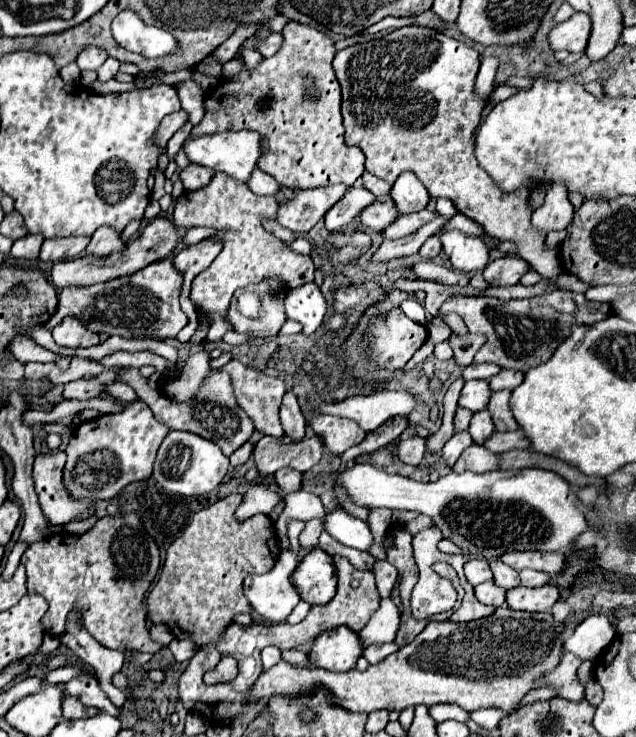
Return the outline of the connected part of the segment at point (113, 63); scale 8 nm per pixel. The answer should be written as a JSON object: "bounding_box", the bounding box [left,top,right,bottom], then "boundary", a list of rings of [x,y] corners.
{"bounding_box":[97,58,119,82],"boundary":[[[107,58],[105,64],[101,68],[97,68],[97,80],[101,82],[107,82],[109,78],[113,78],[113,74],[119,70],[119,60],[113,60],[113,58]]]}

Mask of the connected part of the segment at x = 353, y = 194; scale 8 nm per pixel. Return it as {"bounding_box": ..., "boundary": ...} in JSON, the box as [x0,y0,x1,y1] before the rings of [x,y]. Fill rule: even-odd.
{"bounding_box":[325,186,375,232],"boundary":[[[363,186],[347,188],[343,198],[337,204],[333,204],[333,208],[329,208],[329,212],[325,214],[325,228],[329,232],[339,232],[347,222],[355,220],[363,208],[373,204],[373,200],[375,196]]]}

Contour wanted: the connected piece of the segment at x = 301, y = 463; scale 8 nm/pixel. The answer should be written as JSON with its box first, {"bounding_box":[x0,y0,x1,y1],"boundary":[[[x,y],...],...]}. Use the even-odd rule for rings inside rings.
{"bounding_box":[255,436,325,476],"boundary":[[[263,436],[255,450],[255,466],[263,476],[271,476],[279,468],[293,468],[297,472],[307,472],[311,470],[323,456],[325,448],[319,436],[303,438],[301,442],[291,442],[291,444],[281,444],[279,438]]]}

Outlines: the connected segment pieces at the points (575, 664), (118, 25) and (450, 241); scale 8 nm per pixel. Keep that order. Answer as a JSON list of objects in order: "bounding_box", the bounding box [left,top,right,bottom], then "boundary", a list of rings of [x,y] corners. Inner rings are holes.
[{"bounding_box":[535,652,585,702],"boundary":[[[565,652],[561,656],[561,662],[551,672],[547,672],[545,676],[541,676],[537,680],[535,688],[551,686],[551,688],[555,688],[555,696],[559,696],[559,698],[567,698],[573,702],[583,700],[585,698],[585,686],[577,682],[579,664],[581,664],[581,660],[575,654]]]},{"bounding_box":[111,10,177,58],"boundary":[[[123,10],[111,24],[115,42],[129,52],[143,54],[147,58],[159,58],[177,50],[173,36],[161,28],[147,26],[133,10]]]},{"bounding_box":[441,230,489,272],"boundary":[[[445,230],[441,232],[441,242],[453,270],[477,272],[483,270],[489,260],[489,248],[483,244],[483,240],[465,236],[463,232]]]}]

